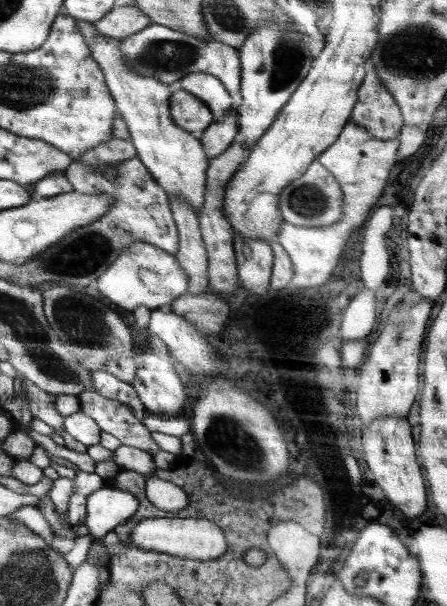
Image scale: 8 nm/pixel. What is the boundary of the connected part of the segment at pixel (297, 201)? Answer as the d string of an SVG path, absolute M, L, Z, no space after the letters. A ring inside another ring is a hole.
M315 160L299 179L283 188L278 197L278 208L287 223L301 227L329 227L341 219L343 196L335 176Z

